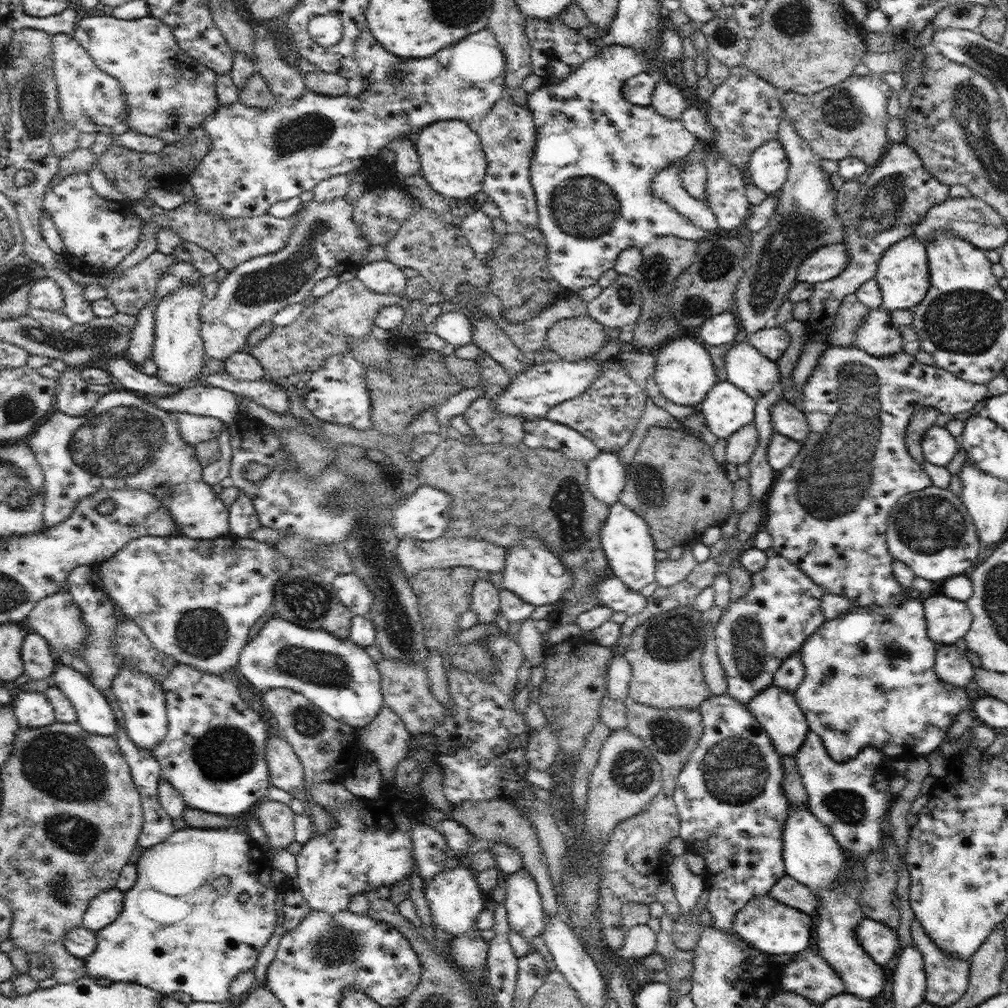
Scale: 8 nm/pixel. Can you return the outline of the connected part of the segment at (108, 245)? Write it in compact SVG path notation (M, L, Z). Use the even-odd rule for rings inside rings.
M87 172L68 174L60 183L49 187L44 193L44 214L53 220L60 238L64 241L64 255L72 268L88 270L91 274L110 274L115 267L139 244L142 233L145 232L143 221L134 210L131 200L108 200L96 193L92 187Z

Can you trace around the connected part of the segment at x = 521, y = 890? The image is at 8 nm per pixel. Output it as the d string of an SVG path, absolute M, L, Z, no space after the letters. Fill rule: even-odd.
M522 869L504 876L502 883L506 887L503 903L509 927L530 941L541 934L545 925L542 898L536 880Z

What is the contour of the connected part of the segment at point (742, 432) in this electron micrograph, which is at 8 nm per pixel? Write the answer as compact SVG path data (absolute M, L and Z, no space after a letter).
M748 423L727 438L725 457L727 462L736 465L748 462L758 446L758 427Z

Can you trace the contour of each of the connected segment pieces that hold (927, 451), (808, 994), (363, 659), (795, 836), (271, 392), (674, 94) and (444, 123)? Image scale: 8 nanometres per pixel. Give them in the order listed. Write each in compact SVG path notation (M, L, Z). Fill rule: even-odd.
M937 425L926 431L921 442L925 460L944 467L954 458L959 446L959 440L945 426Z
M812 945L783 966L779 973L781 989L794 992L814 1004L822 1004L846 991L836 971Z
M270 618L260 631L257 636L250 639L246 646L242 648L242 652L240 652L238 664L239 671L238 675L242 678L242 681L247 684L251 689L254 688L254 692L266 693L266 691L270 691L273 688L287 688L294 692L299 692L306 696L308 700L311 700L319 710L326 713L327 716L334 718L334 720L338 720L338 722L343 724L348 724L352 728L363 728L366 725L370 725L370 722L378 716L380 710L383 709L384 699L381 691L381 678L380 673L377 669L377 664L374 663L374 658L370 657L370 654L366 652L364 647L358 646L352 639L341 639L325 630L306 630L306 628L300 628L300 626L296 626L296 624L292 624L292 622L288 622L288 620L284 620L284 618Z
M806 805L790 806L790 815L782 829L782 859L786 874L816 894L828 889L830 885L834 885L834 881L838 881L838 877L842 877L847 863L845 854L844 849L830 834L828 827L818 821Z
M222 370L218 374L210 374L206 385L223 388L235 395L246 395L278 414L290 411L290 396L273 382L262 382L260 379L239 380L227 370Z
M658 79L652 93L651 105L658 114L670 119L680 119L687 108L687 102L680 88L666 79Z
M438 120L418 131L415 147L421 164L419 172L441 196L462 200L482 191L488 159L475 127L463 120Z

